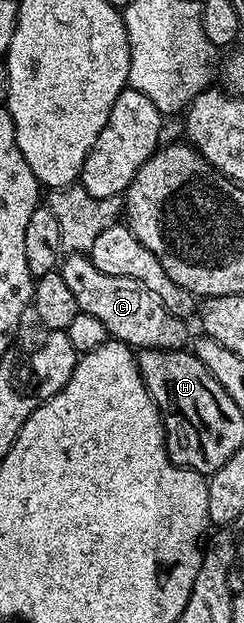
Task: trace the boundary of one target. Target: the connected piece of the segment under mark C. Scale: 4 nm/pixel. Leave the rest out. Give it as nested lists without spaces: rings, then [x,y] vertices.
[[[71,253],[62,260],[58,268],[59,275],[65,277],[65,285],[73,292],[79,310],[97,317],[101,325],[105,325],[108,336],[120,339],[132,349],[144,351],[178,351],[186,348],[188,320],[173,317],[145,285],[133,281],[129,277],[113,277],[109,273],[101,273],[97,265],[83,253]]]

